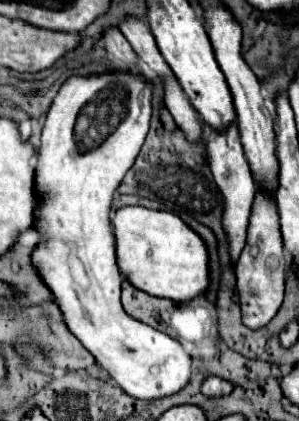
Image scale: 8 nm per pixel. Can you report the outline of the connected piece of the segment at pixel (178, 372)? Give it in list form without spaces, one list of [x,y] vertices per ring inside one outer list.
[[[102,74],[102,76],[90,76],[90,78],[82,78],[82,76],[72,76],[68,78],[58,96],[52,102],[52,108],[48,112],[48,118],[44,122],[42,128],[42,136],[40,136],[40,146],[38,146],[38,164],[36,164],[36,176],[34,176],[34,194],[36,194],[36,208],[34,208],[34,228],[40,234],[40,242],[36,244],[34,252],[32,252],[32,266],[36,268],[36,274],[40,276],[40,280],[48,286],[48,290],[52,292],[54,302],[58,304],[62,318],[68,326],[68,330],[82,342],[82,346],[96,358],[96,362],[110,374],[110,378],[130,396],[140,398],[140,400],[152,400],[152,398],[160,398],[160,396],[170,396],[176,394],[178,390],[182,390],[182,386],[186,386],[190,382],[190,376],[194,372],[192,360],[186,354],[186,350],[180,346],[180,342],[172,340],[170,336],[154,330],[152,326],[134,320],[132,316],[128,316],[120,304],[120,284],[122,284],[122,276],[120,270],[116,266],[116,248],[114,248],[114,234],[110,228],[110,200],[112,194],[116,192],[118,184],[122,182],[126,170],[132,166],[132,162],[136,160],[136,154],[140,152],[140,146],[144,144],[144,138],[148,134],[148,126],[150,126],[150,116],[152,116],[152,86],[146,82],[144,76],[136,76],[136,74]]]

